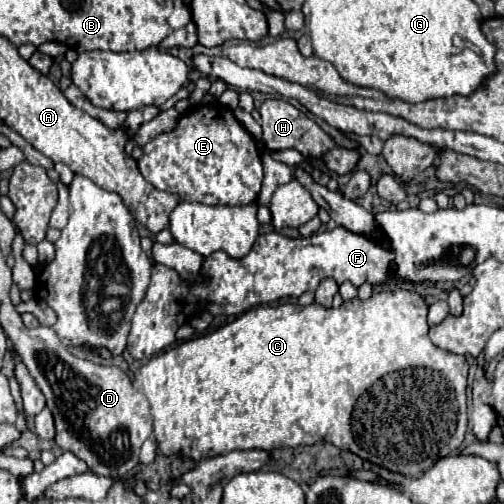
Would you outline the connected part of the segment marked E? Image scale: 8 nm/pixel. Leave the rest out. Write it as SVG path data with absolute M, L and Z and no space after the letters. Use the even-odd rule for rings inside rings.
M219 101L199 103L181 115L173 131L161 133L143 145L143 155L137 163L141 175L159 191L169 191L179 195L183 201L205 205L249 205L257 199L263 181L263 165L255 137L235 119L233 111L223 107Z

